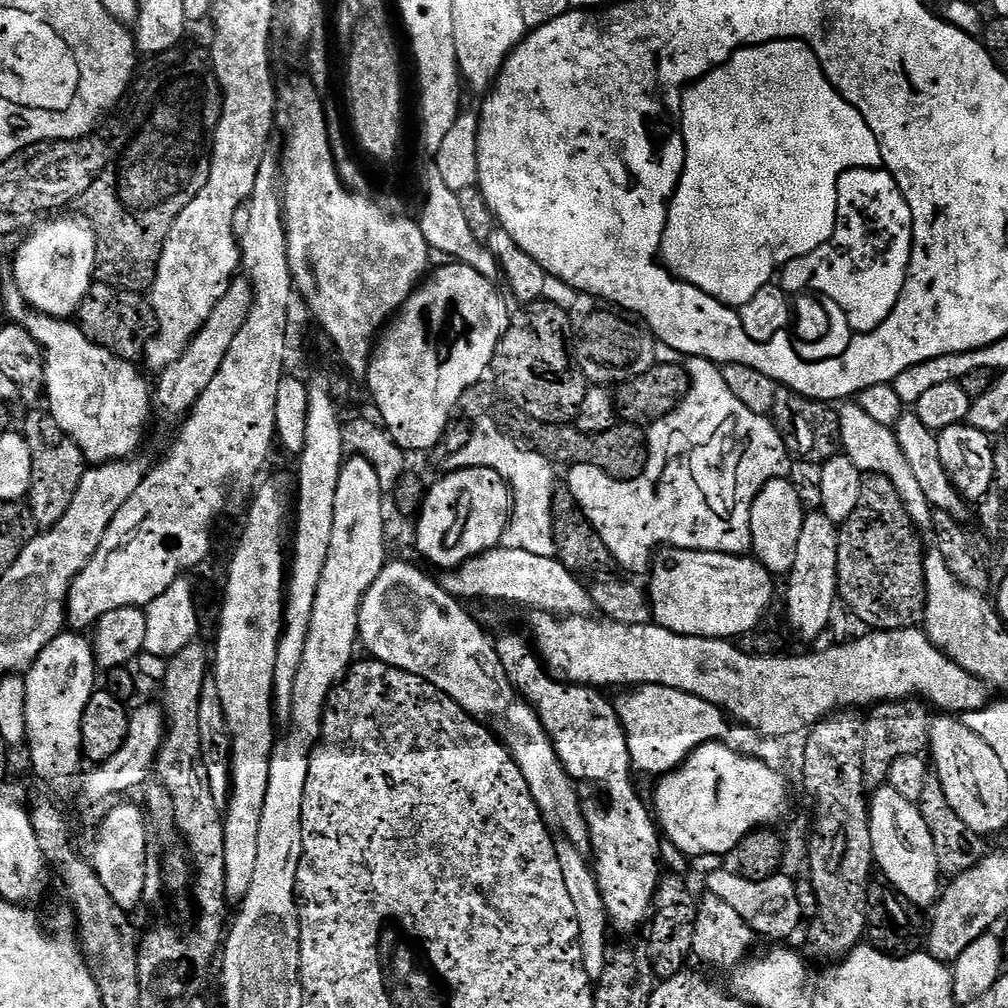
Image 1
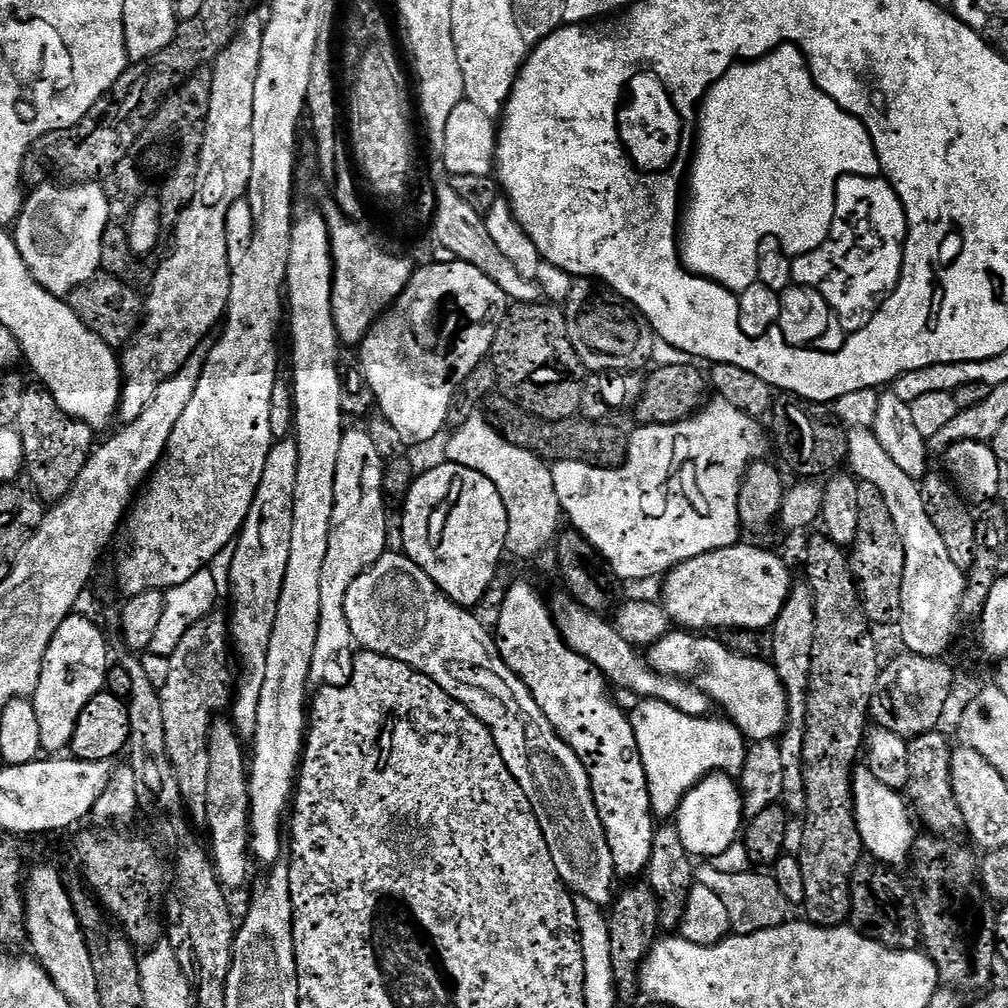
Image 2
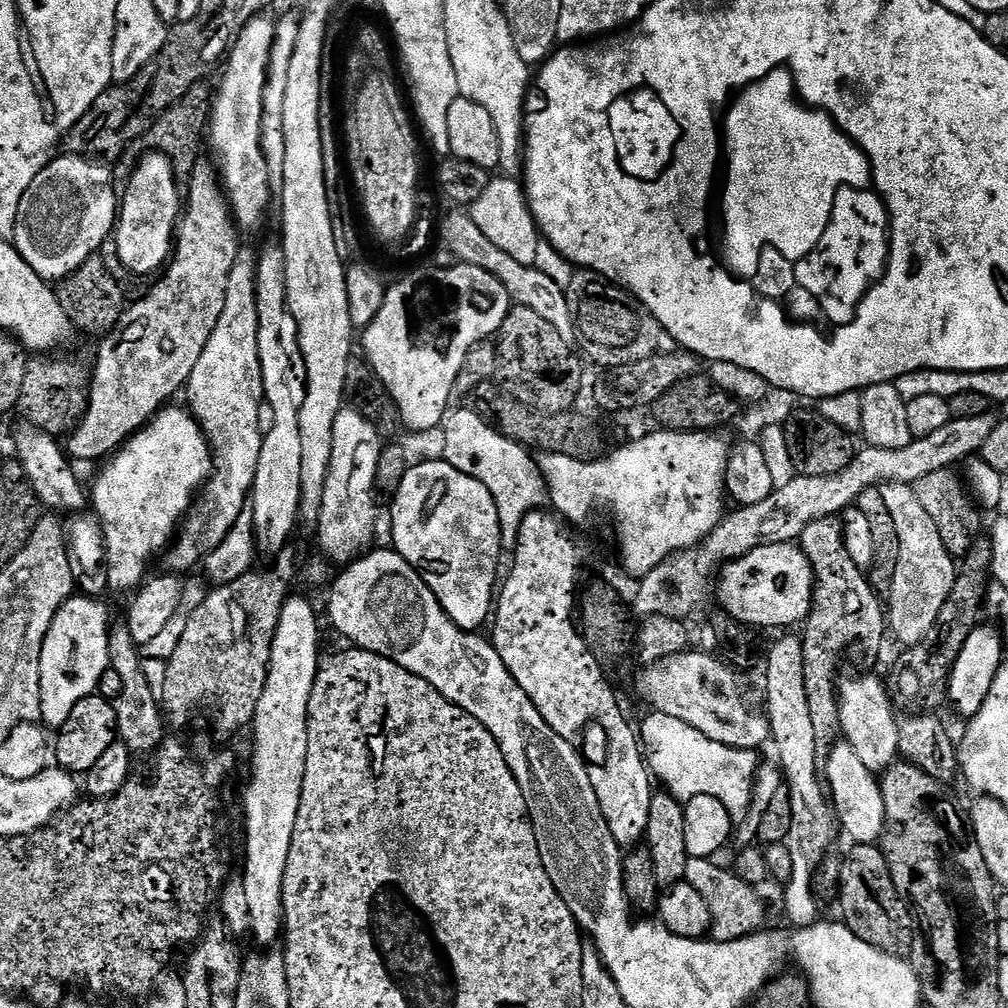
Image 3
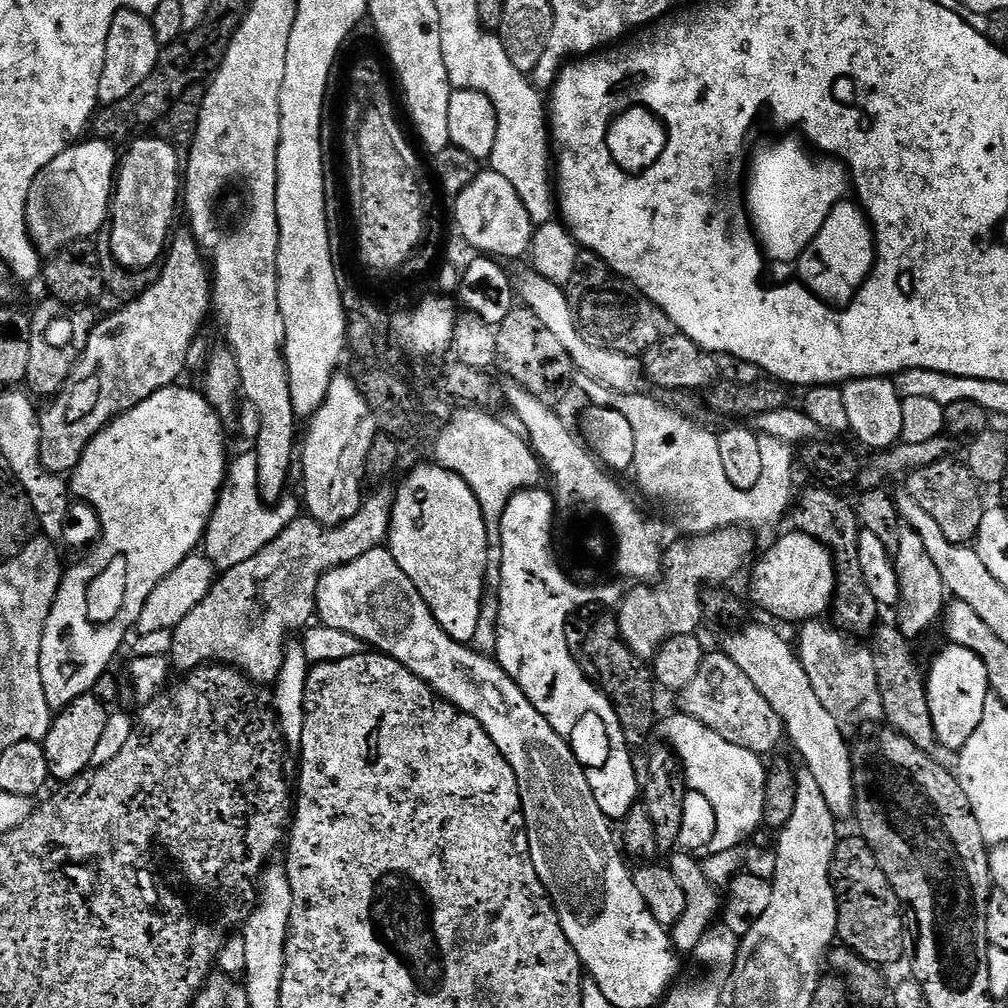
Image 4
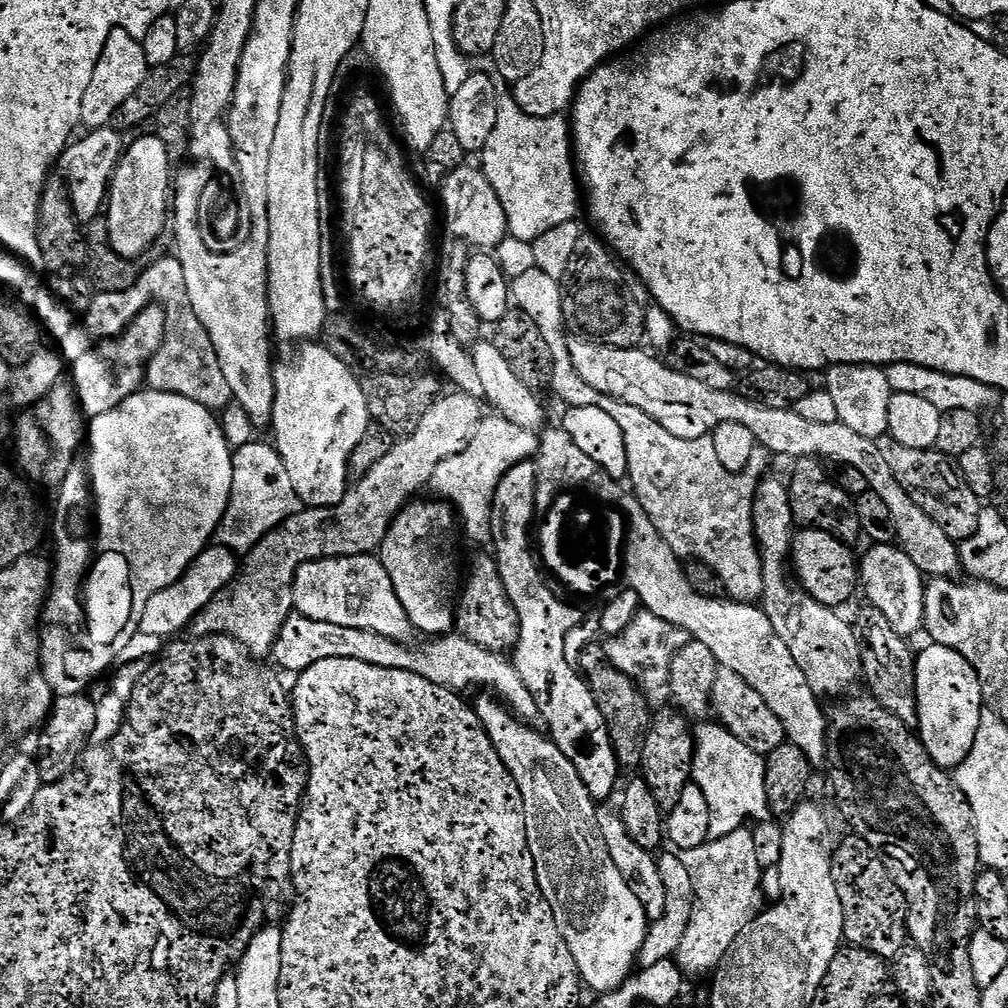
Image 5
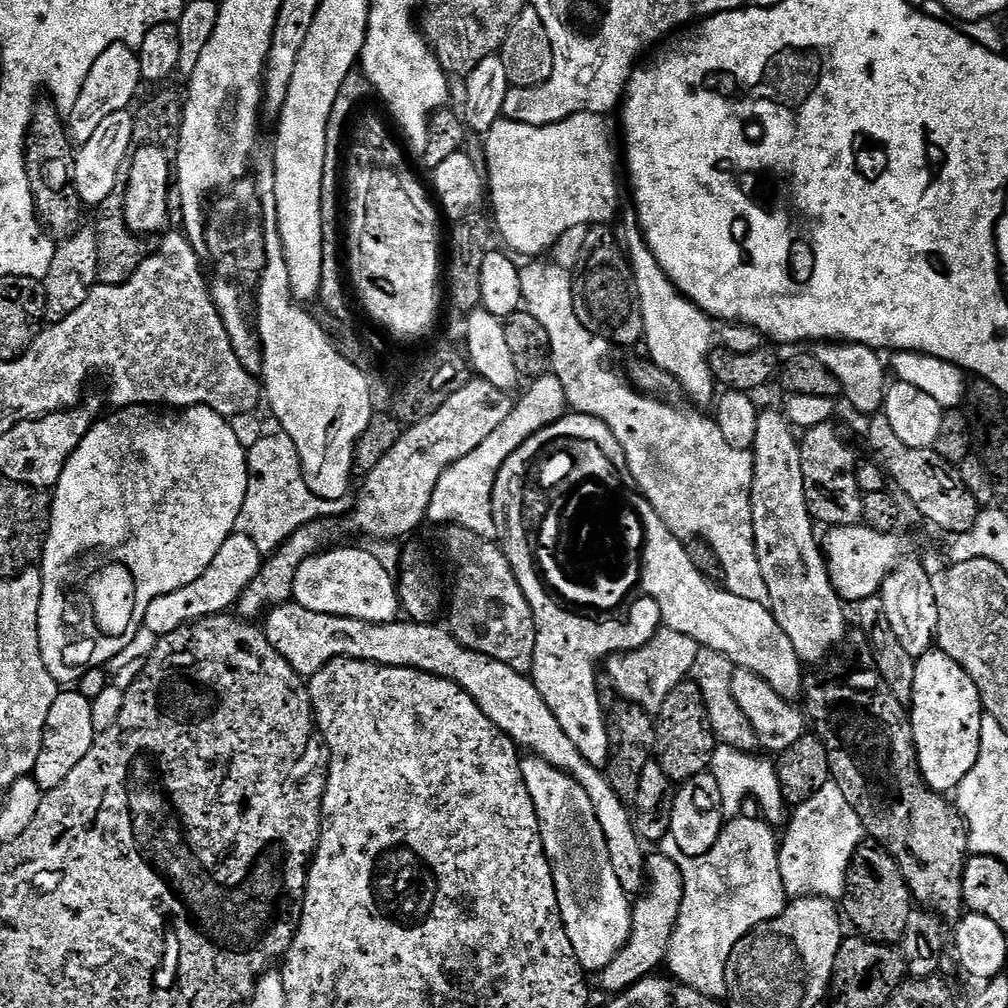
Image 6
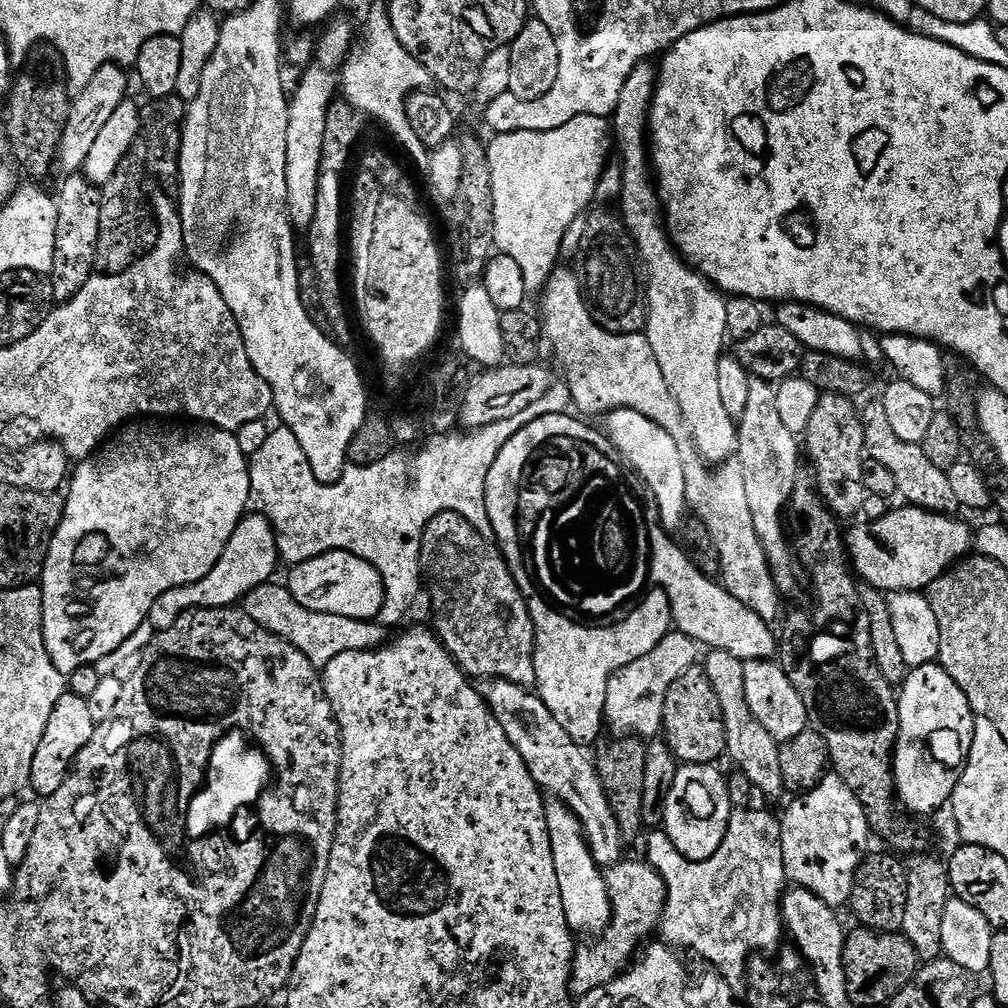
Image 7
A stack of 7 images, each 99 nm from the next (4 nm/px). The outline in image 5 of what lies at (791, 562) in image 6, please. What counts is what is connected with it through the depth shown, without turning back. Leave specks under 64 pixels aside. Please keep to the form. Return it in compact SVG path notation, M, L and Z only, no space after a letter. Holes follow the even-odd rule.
M769 475L766 479L763 479L761 481L761 484L760 484L759 488L756 491L756 501L755 501L755 503L752 504L752 521L754 522L754 524L756 526L756 543L759 544L759 546L760 546L760 557L762 558L762 562L763 562L763 564L762 564L762 574L764 575L764 595L762 597L763 610L766 613L766 615L768 615L768 617L770 618L770 622L774 626L774 630L778 634L778 638L782 638L782 642L786 642L786 650L790 650L790 654L794 654L795 656L799 657L799 659L802 661L802 663L800 665L800 669L802 670L802 674L806 674L806 678L810 682L810 686L813 688L813 690L815 690L816 695L821 697L821 698L827 698L827 696L836 696L835 698L847 697L849 695L849 693L851 693L853 691L853 689L855 689L855 688L852 688L852 687L854 687L855 684L858 683L858 682L861 683L861 680L862 680L862 669L863 669L863 666L864 666L864 657L862 655L861 645L859 643L856 643L856 644L844 644L844 645L836 644L836 643L839 642L840 639L843 638L844 631L846 631L847 628L848 628L847 622L844 621L843 618L839 616L841 613L839 611L837 611L837 609L828 608L822 602L818 602L816 599L814 599L812 597L811 594L809 594L809 592L804 591L804 589L800 587L799 583L794 582L793 577L790 575L790 557L793 555L793 552L794 552L794 537L796 536L796 534L798 532L798 521L797 521L796 515L794 515L793 512L792 512L792 493L790 491L789 485L787 483L785 483L785 481L784 481L784 484L783 484L783 482L780 481L778 477L776 477L776 476L771 477L771 476L772 475ZM820 632L828 632L828 640L829 640L829 642L832 643L832 644L836 644L836 645L820 644Z

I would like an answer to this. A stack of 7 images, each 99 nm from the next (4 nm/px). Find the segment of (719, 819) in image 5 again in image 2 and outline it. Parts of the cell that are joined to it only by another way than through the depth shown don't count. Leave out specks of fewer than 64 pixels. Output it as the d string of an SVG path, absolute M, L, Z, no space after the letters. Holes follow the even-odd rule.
M644 698L637 704L640 705L630 712L630 719L638 742L638 754L642 754L642 766L646 770L652 810L657 817L673 817L687 792L705 776L712 773L736 776L741 773L748 740L730 720L684 714L661 700ZM644 716L664 717L644 720Z

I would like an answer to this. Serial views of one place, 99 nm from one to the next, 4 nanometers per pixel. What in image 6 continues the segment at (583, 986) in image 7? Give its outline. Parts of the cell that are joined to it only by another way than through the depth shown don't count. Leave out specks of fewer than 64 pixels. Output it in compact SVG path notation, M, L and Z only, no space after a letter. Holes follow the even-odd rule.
M667 854L649 855L646 860L646 891L635 901L632 909L632 936L627 946L619 952L598 974L598 980L608 994L619 994L633 988L640 980L657 971L665 963L668 943L676 928L676 919L680 913L680 903L684 897L684 879L676 861Z

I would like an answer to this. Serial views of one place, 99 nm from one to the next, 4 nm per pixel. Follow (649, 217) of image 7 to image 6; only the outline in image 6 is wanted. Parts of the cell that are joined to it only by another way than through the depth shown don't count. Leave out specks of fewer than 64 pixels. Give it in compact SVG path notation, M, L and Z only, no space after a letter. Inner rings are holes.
M628 210L622 220L623 216L619 221L618 239L628 257L628 263L632 265L632 275L636 277L636 293L640 299L644 323L643 347L648 347L652 355L649 356L651 363L675 377L677 385L681 389L684 387L690 399L711 405L718 392L718 383L712 374L709 360L714 349L714 321L698 305L687 300L676 289L674 282L670 282L662 266L658 266L658 258L644 240L635 211Z

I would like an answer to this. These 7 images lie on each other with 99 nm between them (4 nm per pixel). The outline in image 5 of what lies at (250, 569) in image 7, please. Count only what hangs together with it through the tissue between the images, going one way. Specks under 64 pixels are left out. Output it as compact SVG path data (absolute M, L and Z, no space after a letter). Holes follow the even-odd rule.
M209 546L194 561L178 582L166 586L166 590L158 590L150 602L146 602L146 610L142 614L140 631L165 638L175 637L184 627L191 625L197 614L212 601L219 592L224 591L238 575L238 556L231 548Z

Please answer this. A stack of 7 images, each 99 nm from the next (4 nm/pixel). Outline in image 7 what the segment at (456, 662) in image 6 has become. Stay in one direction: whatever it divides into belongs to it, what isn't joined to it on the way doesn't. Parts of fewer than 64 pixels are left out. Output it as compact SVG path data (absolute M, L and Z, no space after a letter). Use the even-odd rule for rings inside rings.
M269 582L250 590L243 598L242 611L258 626L265 628L270 634L282 638L293 644L303 656L318 670L326 665L338 654L347 652L370 652L385 643L385 625L370 620L355 620L342 618L338 614L322 614L314 610L306 610L306 606L299 604L283 583ZM484 680L478 691L494 718L498 718L502 730L506 730L506 738L510 738L518 754L522 754L536 785L545 793L552 792L548 794L562 801L578 818L584 827L594 862L604 870L620 863L625 855L626 841L610 810L608 791L602 786L593 757L588 757L584 753L587 751L576 744L562 726L558 726L558 718L546 710L535 691L505 680Z

